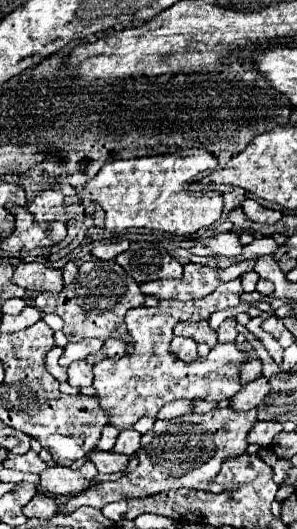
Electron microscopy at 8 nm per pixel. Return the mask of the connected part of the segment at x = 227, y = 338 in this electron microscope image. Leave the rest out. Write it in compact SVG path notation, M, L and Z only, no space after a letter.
M225 320L225 322L219 326L219 330L217 330L217 336L219 336L219 342L221 342L221 344L235 342L235 338L237 338L235 320Z

